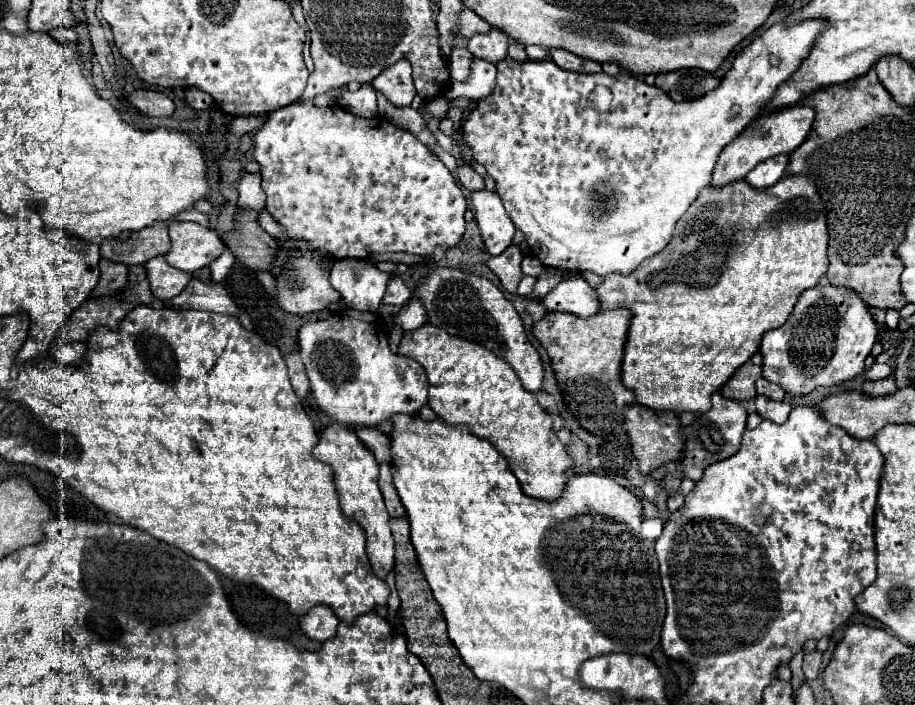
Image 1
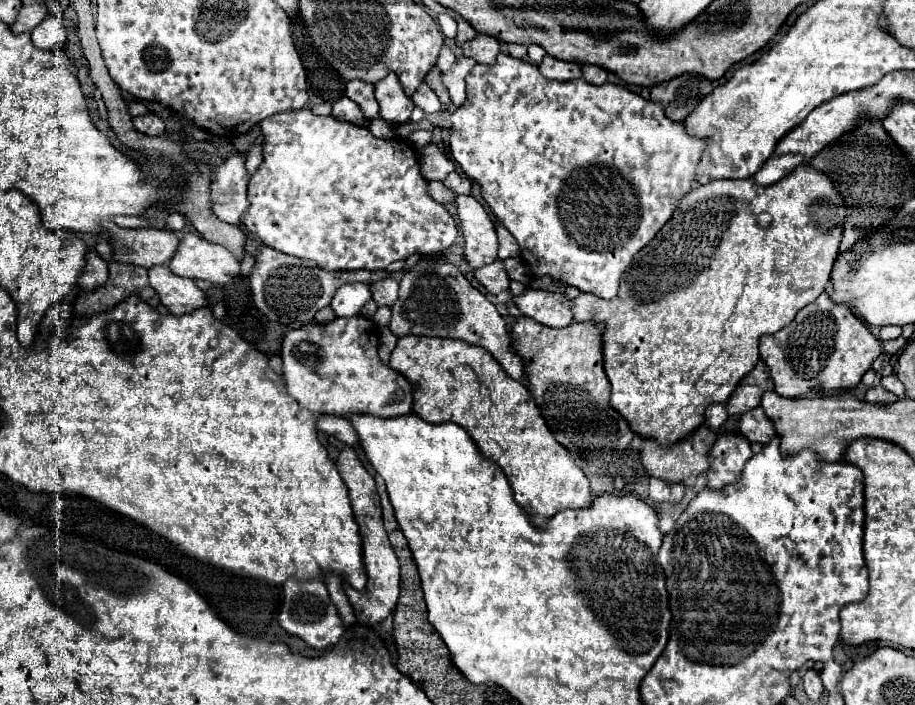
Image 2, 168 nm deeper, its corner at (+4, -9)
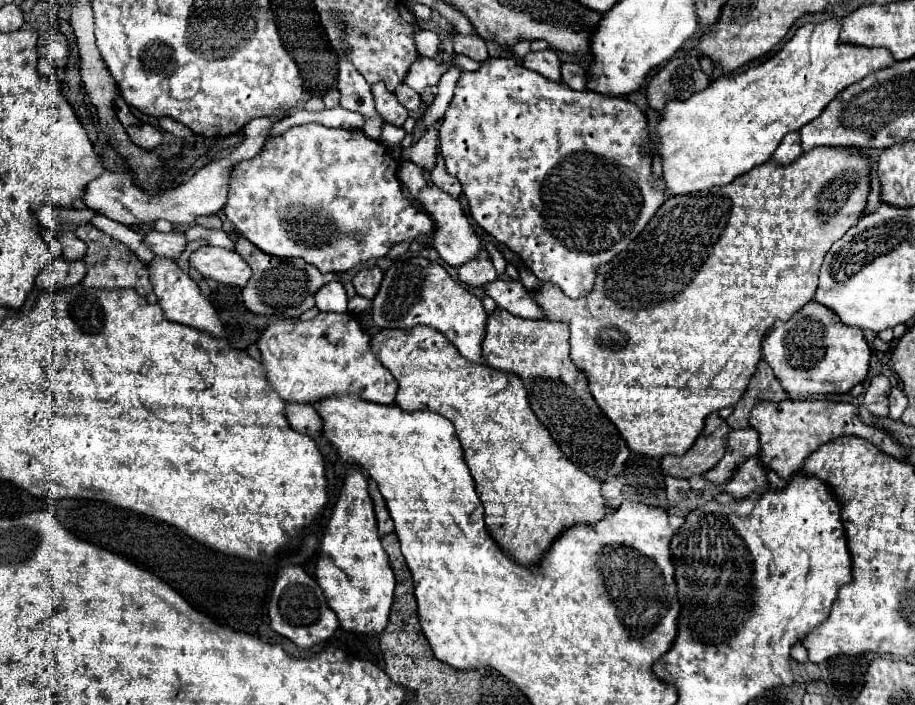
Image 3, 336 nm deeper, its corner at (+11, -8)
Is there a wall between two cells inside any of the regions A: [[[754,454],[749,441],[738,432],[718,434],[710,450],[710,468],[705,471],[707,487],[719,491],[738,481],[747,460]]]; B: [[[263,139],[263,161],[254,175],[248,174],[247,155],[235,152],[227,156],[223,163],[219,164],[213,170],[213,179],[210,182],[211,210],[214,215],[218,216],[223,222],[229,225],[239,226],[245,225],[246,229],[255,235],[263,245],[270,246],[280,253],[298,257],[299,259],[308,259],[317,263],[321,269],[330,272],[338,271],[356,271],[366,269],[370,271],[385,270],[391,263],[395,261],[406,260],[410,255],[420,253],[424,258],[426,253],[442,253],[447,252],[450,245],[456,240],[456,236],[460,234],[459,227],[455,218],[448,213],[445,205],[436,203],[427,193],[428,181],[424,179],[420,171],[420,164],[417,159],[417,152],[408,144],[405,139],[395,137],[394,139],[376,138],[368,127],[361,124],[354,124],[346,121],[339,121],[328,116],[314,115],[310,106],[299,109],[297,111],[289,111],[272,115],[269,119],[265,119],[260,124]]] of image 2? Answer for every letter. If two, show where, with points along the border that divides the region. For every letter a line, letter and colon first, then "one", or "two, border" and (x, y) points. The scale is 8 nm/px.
A: one
B: two, border (251, 175), (246, 187), (248, 206), (241, 215), (241, 222)

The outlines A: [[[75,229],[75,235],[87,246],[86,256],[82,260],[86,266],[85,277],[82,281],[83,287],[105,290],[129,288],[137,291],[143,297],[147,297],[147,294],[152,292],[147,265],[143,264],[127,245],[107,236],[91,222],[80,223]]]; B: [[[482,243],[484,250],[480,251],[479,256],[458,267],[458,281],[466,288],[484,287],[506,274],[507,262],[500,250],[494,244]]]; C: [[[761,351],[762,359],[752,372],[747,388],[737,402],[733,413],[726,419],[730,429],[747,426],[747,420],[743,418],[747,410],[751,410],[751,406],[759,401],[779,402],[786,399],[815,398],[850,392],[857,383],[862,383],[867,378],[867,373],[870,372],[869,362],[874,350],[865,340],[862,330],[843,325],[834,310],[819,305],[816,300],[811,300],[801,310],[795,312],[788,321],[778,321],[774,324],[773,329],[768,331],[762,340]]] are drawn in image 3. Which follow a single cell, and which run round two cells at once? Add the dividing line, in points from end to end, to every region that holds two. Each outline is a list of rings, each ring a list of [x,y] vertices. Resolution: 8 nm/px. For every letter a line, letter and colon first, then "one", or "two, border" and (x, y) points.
A: one
B: two, border (484, 249), (490, 255), (498, 277)
C: two, border (762, 359), (772, 370), (788, 398)

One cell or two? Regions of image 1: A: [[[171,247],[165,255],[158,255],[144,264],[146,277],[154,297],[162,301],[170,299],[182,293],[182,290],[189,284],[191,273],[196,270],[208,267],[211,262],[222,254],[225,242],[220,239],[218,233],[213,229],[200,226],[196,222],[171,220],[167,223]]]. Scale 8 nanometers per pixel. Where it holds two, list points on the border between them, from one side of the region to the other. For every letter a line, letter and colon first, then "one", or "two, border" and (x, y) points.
A: two, border (165, 255), (165, 259), (171, 265), (190, 273)

